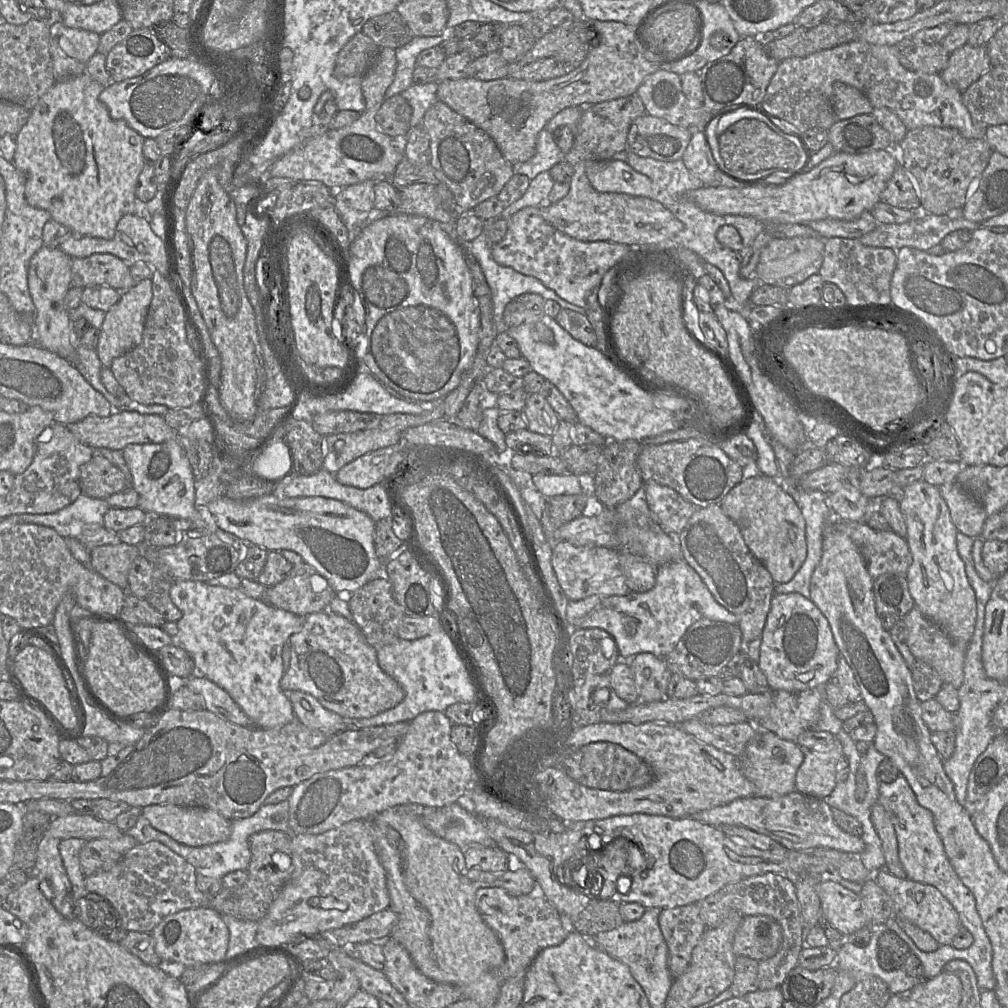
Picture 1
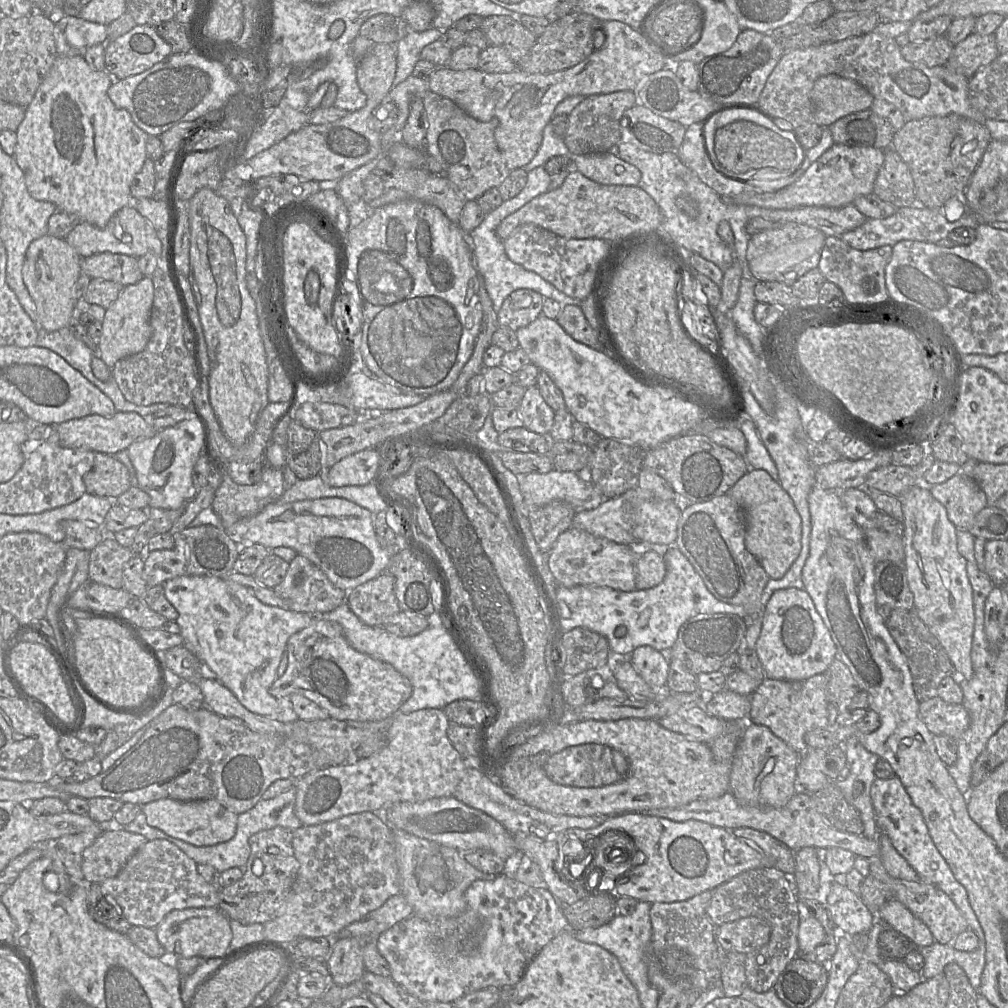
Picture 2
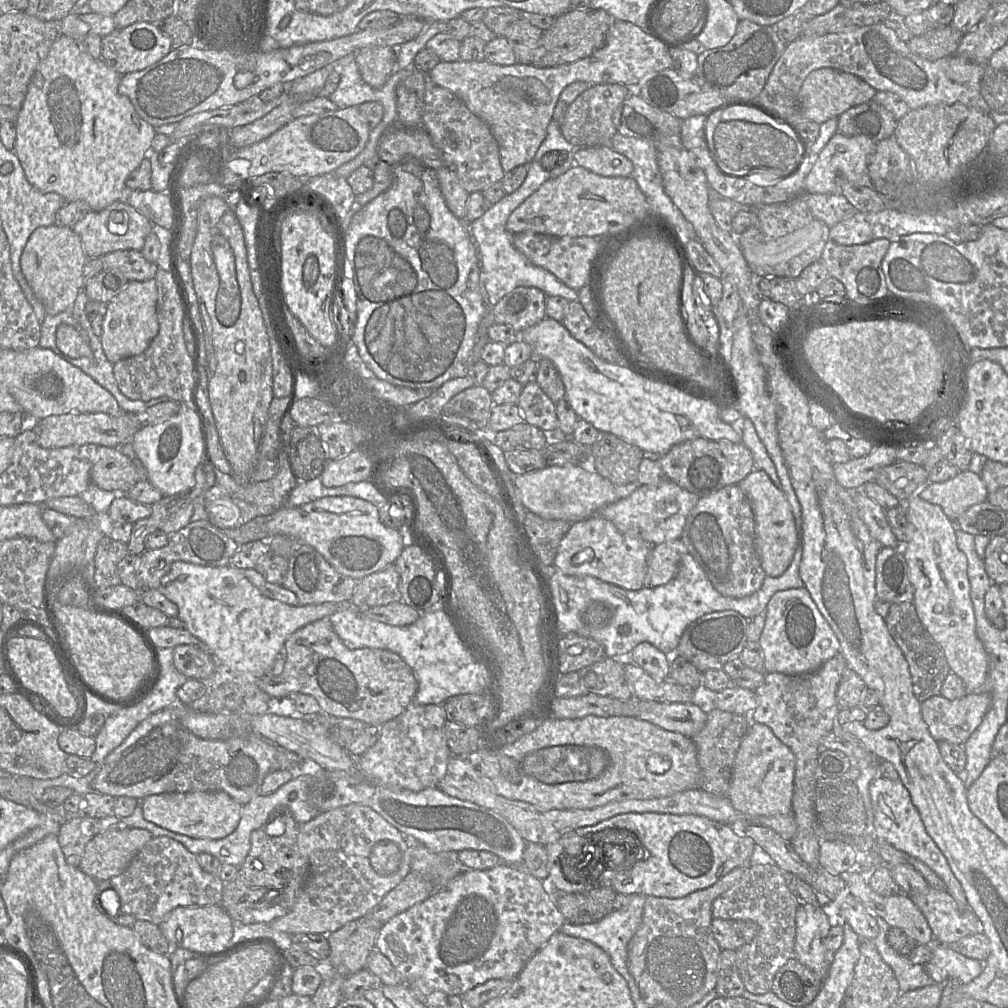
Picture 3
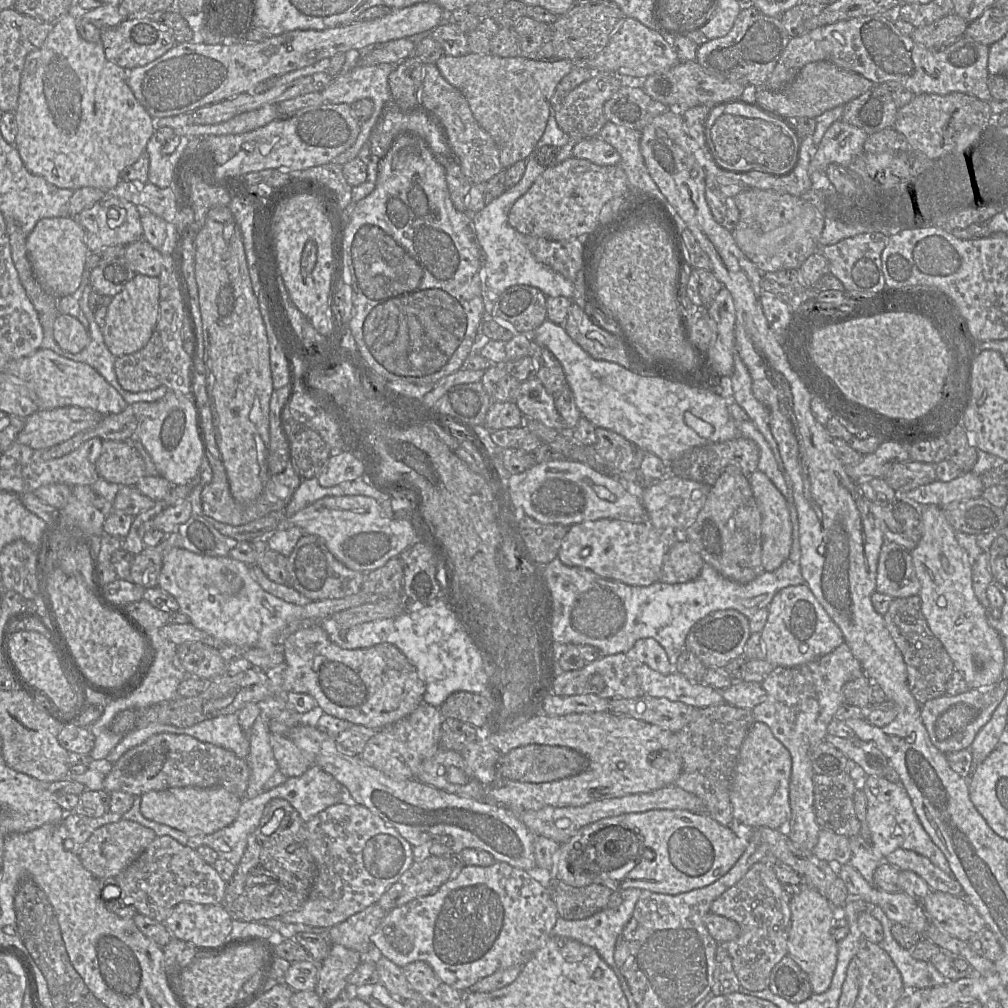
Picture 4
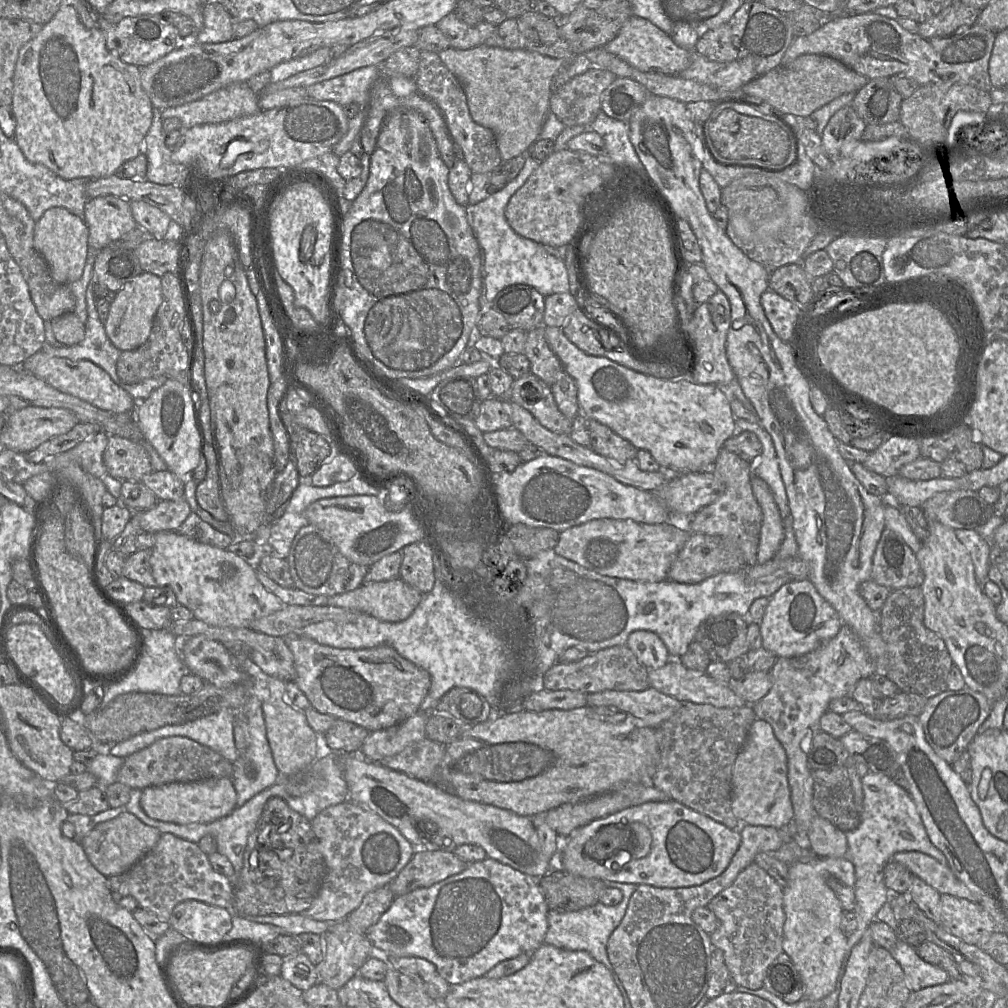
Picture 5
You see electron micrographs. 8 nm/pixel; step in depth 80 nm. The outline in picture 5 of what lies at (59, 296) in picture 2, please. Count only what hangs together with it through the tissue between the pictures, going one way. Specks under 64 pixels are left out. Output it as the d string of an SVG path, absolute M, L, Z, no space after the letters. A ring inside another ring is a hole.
M63 207L45 211L34 228L34 247L45 260L50 275L59 284L70 284L83 274L88 251L89 229L84 221Z

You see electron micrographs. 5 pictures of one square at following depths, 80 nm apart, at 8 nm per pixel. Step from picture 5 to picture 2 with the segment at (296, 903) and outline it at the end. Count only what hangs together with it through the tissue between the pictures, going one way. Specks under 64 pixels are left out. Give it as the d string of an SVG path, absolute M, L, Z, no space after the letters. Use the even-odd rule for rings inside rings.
M274 827L250 836L250 855L242 878L230 886L222 887L219 892L218 908L229 920L243 925L264 924L280 914L300 867L292 846L293 831Z

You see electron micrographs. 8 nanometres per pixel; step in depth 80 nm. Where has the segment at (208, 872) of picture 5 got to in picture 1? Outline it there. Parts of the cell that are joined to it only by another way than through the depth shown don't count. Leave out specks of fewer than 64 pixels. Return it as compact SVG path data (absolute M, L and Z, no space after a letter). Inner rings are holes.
M151 841L146 844L138 844L129 850L110 870L94 873L85 877L84 881L88 892L102 896L115 908L120 918L120 927L128 932L152 932L168 915L191 908L210 907L212 898L197 888L196 874L196 869L183 857L164 844Z

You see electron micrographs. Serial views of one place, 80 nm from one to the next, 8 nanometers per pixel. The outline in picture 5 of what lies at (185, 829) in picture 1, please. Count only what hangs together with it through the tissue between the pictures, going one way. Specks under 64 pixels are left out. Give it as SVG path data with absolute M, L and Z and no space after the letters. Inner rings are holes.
M221 777L199 782L173 782L142 789L140 804L152 819L177 824L211 823L236 808L237 794L231 778Z

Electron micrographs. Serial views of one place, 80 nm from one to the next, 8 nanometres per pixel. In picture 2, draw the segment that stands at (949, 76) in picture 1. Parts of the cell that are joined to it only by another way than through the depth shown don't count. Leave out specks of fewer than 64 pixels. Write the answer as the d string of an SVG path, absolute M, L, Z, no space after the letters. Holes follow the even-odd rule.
M972 32L954 46L946 66L970 79L980 68L992 63L998 55L995 33L981 35Z

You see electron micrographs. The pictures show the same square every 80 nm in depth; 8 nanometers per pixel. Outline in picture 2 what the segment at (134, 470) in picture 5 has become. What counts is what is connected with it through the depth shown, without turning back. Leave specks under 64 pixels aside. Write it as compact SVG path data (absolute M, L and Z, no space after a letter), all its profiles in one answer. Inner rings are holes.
M98 452L92 468L84 475L88 494L102 498L117 498L132 485L127 467L110 454Z

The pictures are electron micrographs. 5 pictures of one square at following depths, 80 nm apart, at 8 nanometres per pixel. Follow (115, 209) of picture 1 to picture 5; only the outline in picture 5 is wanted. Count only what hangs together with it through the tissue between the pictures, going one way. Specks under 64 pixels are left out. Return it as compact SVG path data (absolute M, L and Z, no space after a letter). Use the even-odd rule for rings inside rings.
M64 2L51 21L43 25L40 33L20 49L15 65L12 101L12 110L16 118L14 140L25 158L31 163L46 166L66 180L75 178L98 179L114 175L119 166L141 153L142 144L152 124L153 106L142 87L140 72L139 67L126 64L112 54L107 48L105 36L101 29L99 27L93 29L84 27L72 2Z

